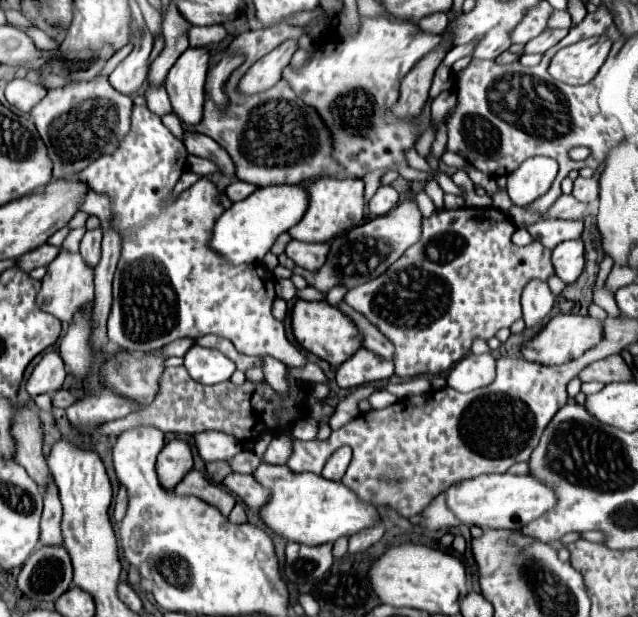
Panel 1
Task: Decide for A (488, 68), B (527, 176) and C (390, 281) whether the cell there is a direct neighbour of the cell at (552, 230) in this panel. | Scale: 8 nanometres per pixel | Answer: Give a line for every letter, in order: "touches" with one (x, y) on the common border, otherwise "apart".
A: touches (534, 221)
B: apart
C: touches (543, 244)

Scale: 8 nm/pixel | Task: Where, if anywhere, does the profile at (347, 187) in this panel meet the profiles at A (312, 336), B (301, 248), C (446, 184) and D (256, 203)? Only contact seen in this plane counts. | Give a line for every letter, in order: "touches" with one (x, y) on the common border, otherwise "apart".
A: apart
B: touches (310, 242)
C: apart
D: touches (305, 210)

